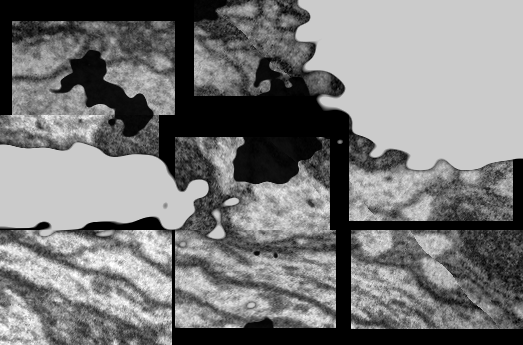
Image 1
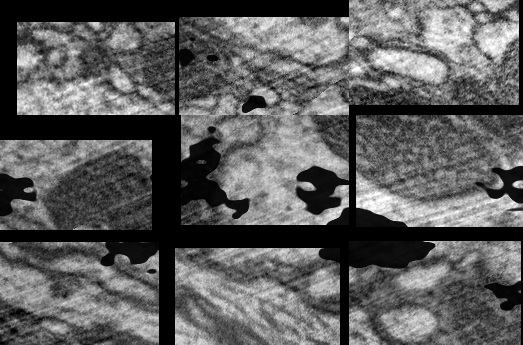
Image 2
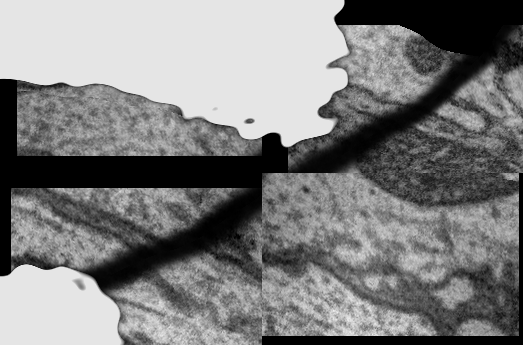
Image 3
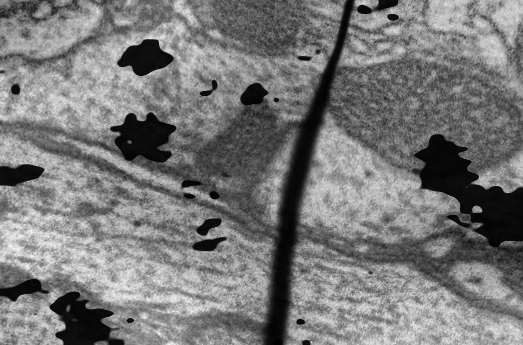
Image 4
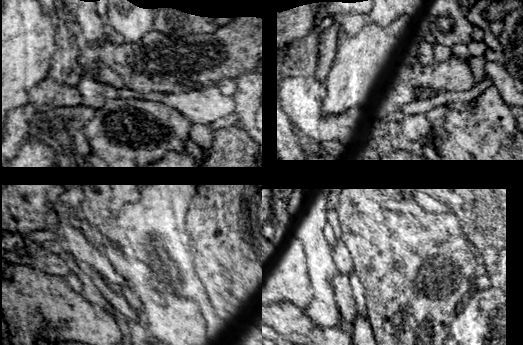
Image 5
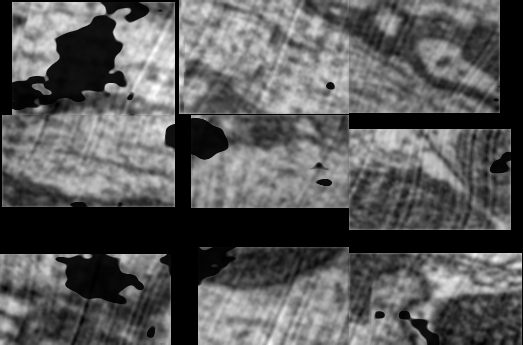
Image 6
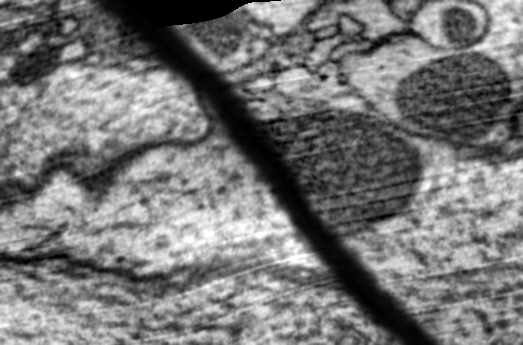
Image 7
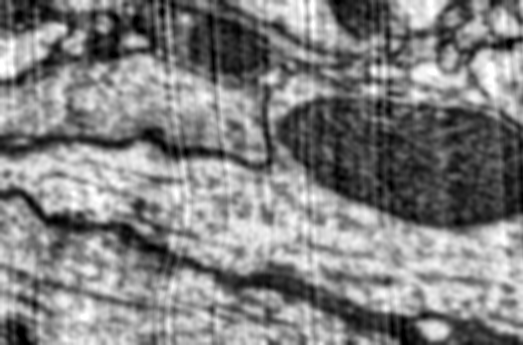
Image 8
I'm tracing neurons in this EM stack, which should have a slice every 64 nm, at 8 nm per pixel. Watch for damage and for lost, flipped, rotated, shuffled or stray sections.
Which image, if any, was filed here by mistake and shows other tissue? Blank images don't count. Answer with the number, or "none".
5

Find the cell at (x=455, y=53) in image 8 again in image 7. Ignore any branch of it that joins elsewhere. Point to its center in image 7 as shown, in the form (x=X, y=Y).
(x=320, y=52)

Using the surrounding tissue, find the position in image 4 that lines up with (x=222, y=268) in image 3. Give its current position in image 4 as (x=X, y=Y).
(x=257, y=239)

